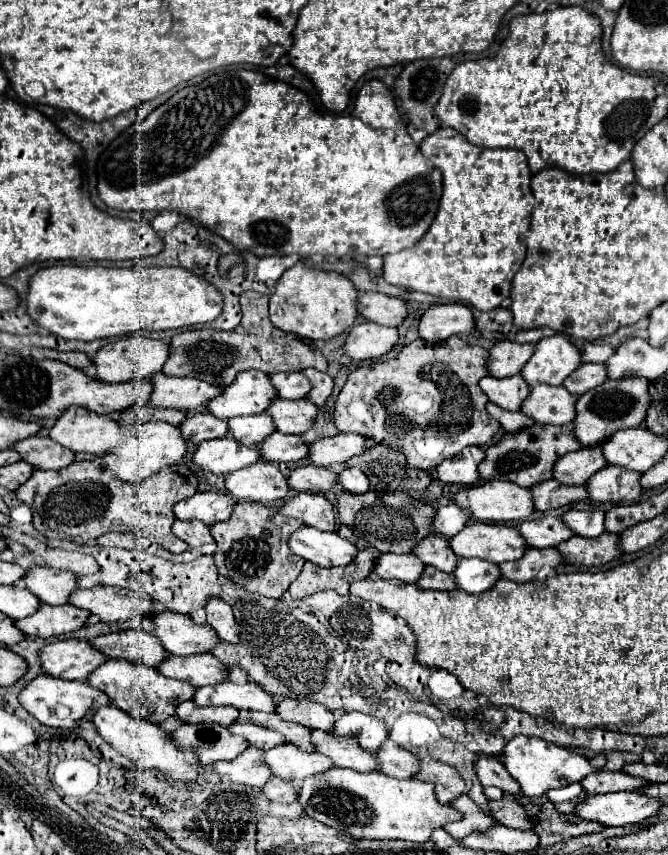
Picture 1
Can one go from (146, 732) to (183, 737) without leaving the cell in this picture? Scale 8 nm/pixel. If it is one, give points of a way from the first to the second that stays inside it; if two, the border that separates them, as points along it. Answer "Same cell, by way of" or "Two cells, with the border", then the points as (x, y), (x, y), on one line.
Two cells, with the border (169, 734), (169, 738), (176, 744), (176, 747), (182, 751), (190, 750), (191, 754), (198, 758), (202, 767)

